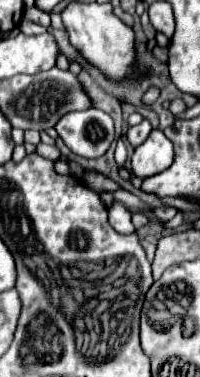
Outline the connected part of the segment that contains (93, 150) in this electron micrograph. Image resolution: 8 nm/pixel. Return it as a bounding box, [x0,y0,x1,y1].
[55,107,115,159]

